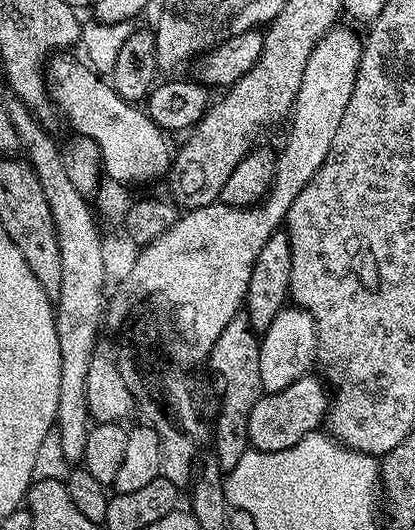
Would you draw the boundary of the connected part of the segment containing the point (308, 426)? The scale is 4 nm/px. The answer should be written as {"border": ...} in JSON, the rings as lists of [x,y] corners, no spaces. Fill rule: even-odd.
{"border":[[[315,376],[301,377],[284,391],[263,393],[258,398],[246,423],[246,439],[250,449],[258,449],[262,453],[288,451],[288,447],[296,447],[300,439],[304,439],[319,428],[328,408],[328,397],[319,380],[313,377]]]}

